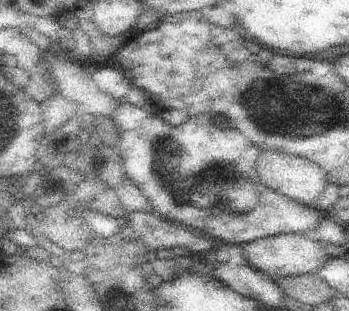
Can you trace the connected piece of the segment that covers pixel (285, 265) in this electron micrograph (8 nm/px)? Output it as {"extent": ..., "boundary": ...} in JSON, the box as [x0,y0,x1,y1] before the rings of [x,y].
{"extent":[244,232,328,281],"boundary":[[[298,232],[281,233],[254,240],[245,245],[244,253],[253,268],[275,281],[277,278],[318,273],[328,258],[320,241],[310,239],[305,233]]]}

